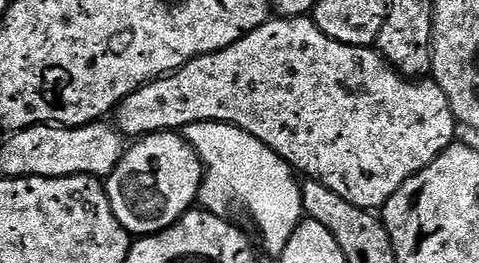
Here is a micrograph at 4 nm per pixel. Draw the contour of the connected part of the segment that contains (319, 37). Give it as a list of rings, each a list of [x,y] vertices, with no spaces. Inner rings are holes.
[[[279,16],[274,20],[268,20],[253,32],[249,32],[241,40],[237,40],[237,44],[195,58],[173,74],[157,78],[154,82],[146,82],[144,86],[137,88],[128,98],[124,98],[119,103],[117,107],[118,114],[117,129],[120,134],[131,140],[138,140],[148,134],[179,132],[182,131],[184,126],[194,122],[224,122],[230,126],[236,126],[245,132],[249,132],[249,136],[257,136],[257,140],[261,140],[261,144],[273,148],[273,152],[277,152],[277,156],[285,159],[291,165],[292,170],[300,175],[307,174],[303,176],[306,176],[312,182],[325,184],[325,188],[337,192],[337,196],[349,200],[349,204],[357,204],[357,208],[372,212],[382,208],[391,199],[393,192],[397,192],[397,188],[401,188],[401,184],[405,184],[405,180],[409,180],[414,174],[421,172],[421,168],[425,168],[442,150],[452,145],[456,141],[455,129],[457,129],[455,114],[451,110],[449,100],[445,96],[445,92],[441,92],[441,88],[435,81],[415,81],[403,77],[383,59],[383,55],[379,53],[378,49],[369,46],[346,46],[341,44],[337,40],[325,36],[325,32],[317,29],[314,21],[307,16],[302,18]]]

